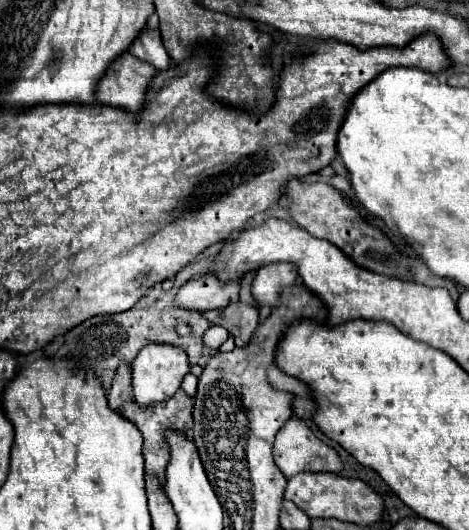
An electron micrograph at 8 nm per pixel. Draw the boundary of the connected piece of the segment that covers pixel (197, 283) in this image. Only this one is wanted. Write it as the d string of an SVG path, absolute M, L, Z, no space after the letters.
M213 274L199 276L195 280L189 280L177 294L175 302L183 308L193 310L213 310L213 308L225 308L231 302L239 300L241 286L239 282L219 282Z

